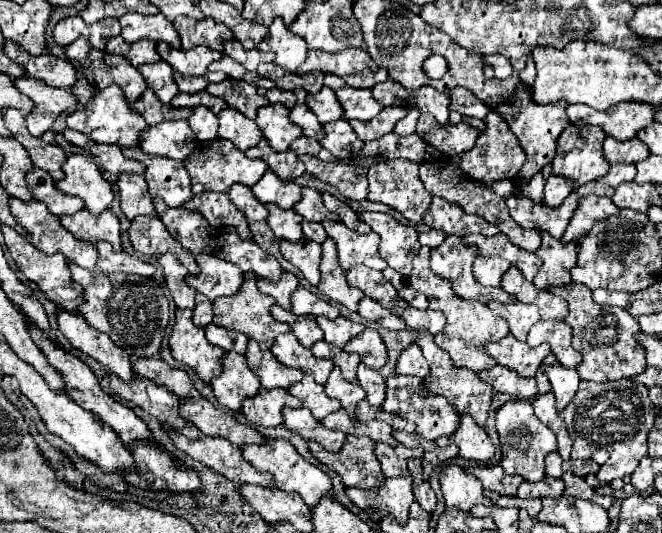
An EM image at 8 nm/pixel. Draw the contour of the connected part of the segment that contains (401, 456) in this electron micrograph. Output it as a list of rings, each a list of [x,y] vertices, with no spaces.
[[[377,444],[375,446],[375,456],[383,468],[383,474],[387,478],[393,476],[405,476],[409,474],[407,470],[407,460],[409,458],[421,458],[423,456],[423,448],[405,448],[401,444],[397,446],[389,446],[389,444]]]

